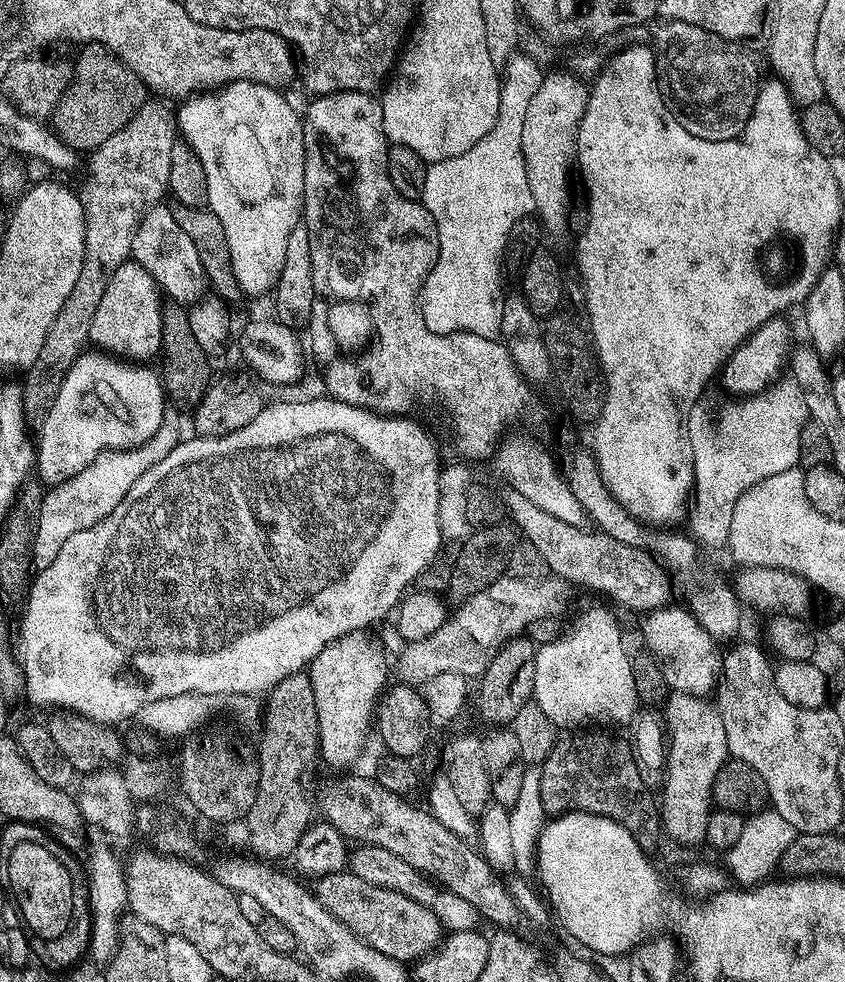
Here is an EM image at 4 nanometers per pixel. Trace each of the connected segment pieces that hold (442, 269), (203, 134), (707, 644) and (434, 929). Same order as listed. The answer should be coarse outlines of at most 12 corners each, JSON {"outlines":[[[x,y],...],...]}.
{"outlines":[[[512,56],[498,118],[428,164],[434,334],[500,336],[500,267],[534,209],[522,126],[545,69]],[[239,80],[179,108],[245,297],[302,223],[304,126]],[[687,607],[647,613],[644,644],[673,693],[707,697],[722,652]],[[349,870],[314,894],[359,940],[419,962],[442,940],[439,918],[406,894]]]}

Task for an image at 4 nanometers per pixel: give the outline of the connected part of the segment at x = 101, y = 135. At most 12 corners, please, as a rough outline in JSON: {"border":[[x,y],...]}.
{"border":[[101,44],[79,49],[50,127],[95,152],[146,103]]}

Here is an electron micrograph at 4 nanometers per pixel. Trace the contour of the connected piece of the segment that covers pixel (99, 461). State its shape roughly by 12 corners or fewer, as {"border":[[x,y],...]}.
{"border":[[172,410],[144,444],[105,450],[44,493],[32,559],[50,566],[182,439]]}

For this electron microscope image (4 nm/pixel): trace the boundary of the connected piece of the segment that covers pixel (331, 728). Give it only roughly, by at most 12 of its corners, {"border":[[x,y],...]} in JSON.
{"border":[[368,630],[306,668],[318,756],[336,770],[369,743],[389,683]]}

